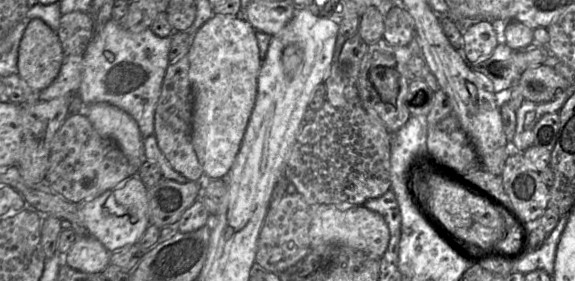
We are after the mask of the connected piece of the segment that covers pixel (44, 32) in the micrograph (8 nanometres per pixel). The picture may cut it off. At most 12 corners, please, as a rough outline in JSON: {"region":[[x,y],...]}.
{"region":[[30,20],[17,73],[38,93],[65,58],[57,33]]}

